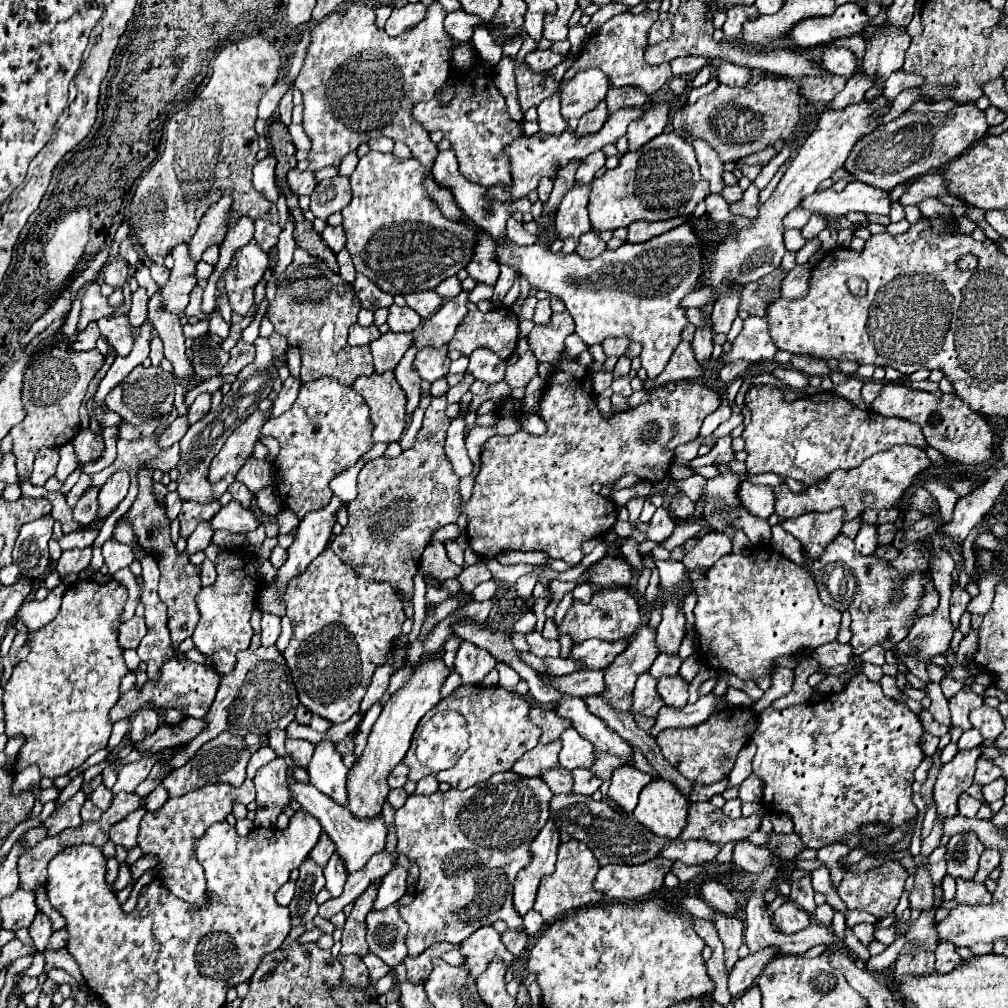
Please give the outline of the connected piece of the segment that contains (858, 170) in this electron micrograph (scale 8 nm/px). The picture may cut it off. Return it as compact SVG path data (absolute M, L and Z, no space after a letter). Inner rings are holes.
M976 102L958 104L944 116L944 122L940 122L936 126L932 126L932 124L898 126L898 122L900 122L900 118L888 122L886 126L876 128L874 132L860 138L858 144L854 144L844 168L856 180L890 192L896 184L908 182L910 178L916 178L930 170L942 168L954 156L960 156L960 152L970 148L970 144L978 142L988 130L986 116L976 106ZM900 128L904 128L904 130L900 130Z

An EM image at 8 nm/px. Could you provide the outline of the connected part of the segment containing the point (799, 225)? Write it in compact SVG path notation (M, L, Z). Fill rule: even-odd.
M796 208L783 218L783 226L785 229L802 229L814 214L816 213Z

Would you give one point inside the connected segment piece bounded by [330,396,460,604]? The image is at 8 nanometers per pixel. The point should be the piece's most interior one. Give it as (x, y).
(402, 501)

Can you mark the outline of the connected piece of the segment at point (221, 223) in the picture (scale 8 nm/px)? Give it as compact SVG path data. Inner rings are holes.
M222 198L216 204L212 204L212 208L208 208L202 224L198 226L196 234L192 236L192 240L188 242L188 252L190 258L200 262L202 260L202 252L212 246L212 244L222 244L224 234L226 234L226 216L230 212L230 198Z

